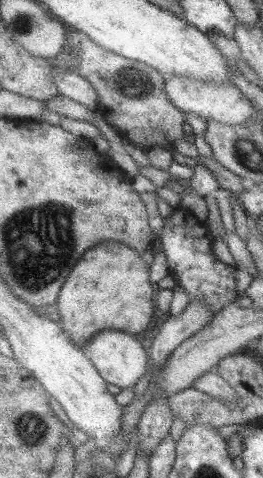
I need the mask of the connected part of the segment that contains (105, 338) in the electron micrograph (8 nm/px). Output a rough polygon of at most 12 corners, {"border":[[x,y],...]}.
{"border":[[104,330],[80,347],[108,384],[131,388],[149,366],[134,335]]}

